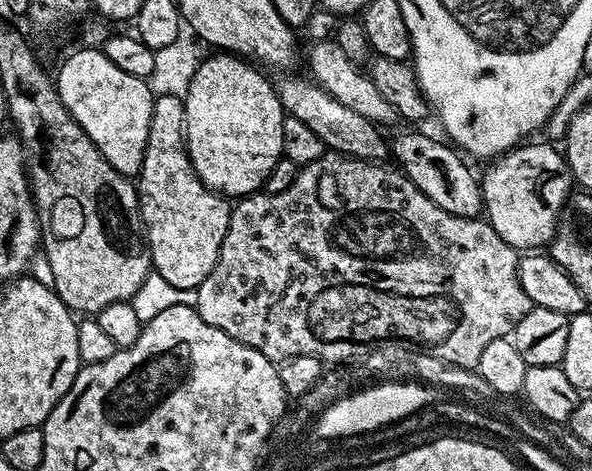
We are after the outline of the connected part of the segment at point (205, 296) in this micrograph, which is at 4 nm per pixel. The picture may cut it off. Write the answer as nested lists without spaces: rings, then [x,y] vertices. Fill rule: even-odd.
[[[324,152],[313,163],[300,168],[297,179],[285,187],[285,191],[269,193],[260,191],[249,197],[240,197],[231,205],[229,227],[225,231],[225,239],[221,243],[221,251],[213,271],[201,282],[193,306],[201,319],[209,323],[209,327],[217,327],[217,331],[225,331],[237,343],[245,343],[245,347],[253,347],[253,351],[261,351],[270,361],[282,363],[293,357],[313,355],[324,363],[346,363],[358,358],[359,345],[371,345],[374,341],[384,341],[384,346],[413,349],[424,355],[430,355],[448,367],[474,370],[478,366],[485,347],[493,343],[493,339],[510,337],[512,331],[529,315],[532,309],[529,295],[525,295],[519,278],[520,254],[497,231],[493,231],[490,223],[473,217],[454,217],[441,211],[433,199],[429,199],[398,168],[378,161],[362,161],[356,157],[344,157],[341,153]]]

